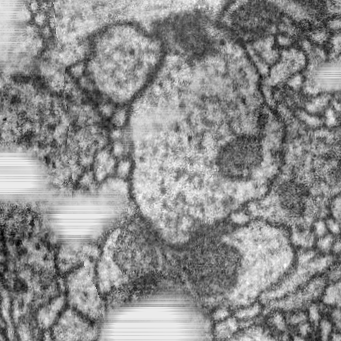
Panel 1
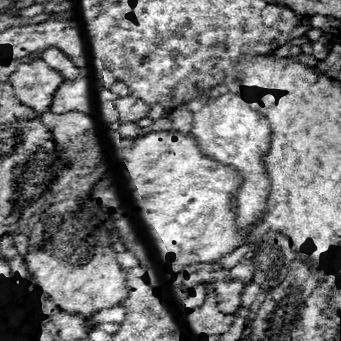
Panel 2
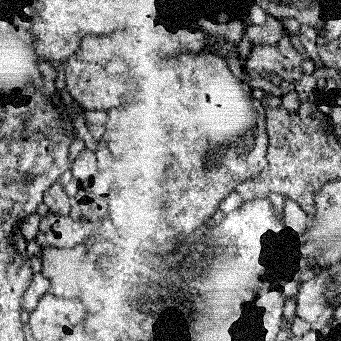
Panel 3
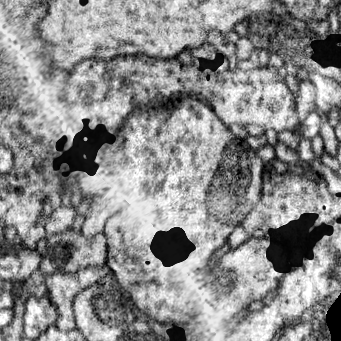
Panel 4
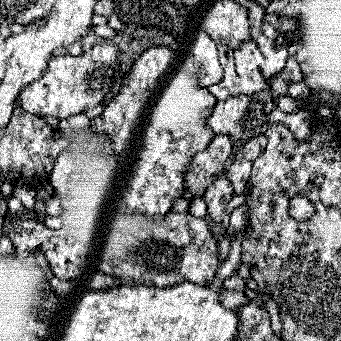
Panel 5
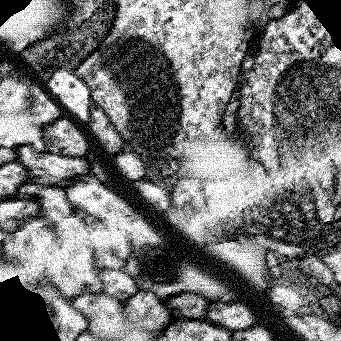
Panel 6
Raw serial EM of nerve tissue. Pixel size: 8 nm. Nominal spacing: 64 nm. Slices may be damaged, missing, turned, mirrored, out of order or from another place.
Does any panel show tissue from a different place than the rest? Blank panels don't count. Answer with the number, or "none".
6

